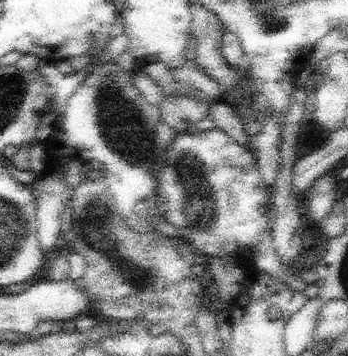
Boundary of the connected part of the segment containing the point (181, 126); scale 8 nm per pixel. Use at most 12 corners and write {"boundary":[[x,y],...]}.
{"boundary":[[168,95],[161,116],[178,133],[207,117],[208,100]]}

